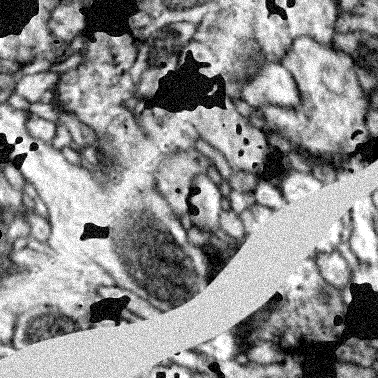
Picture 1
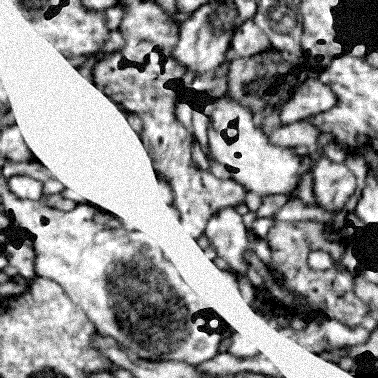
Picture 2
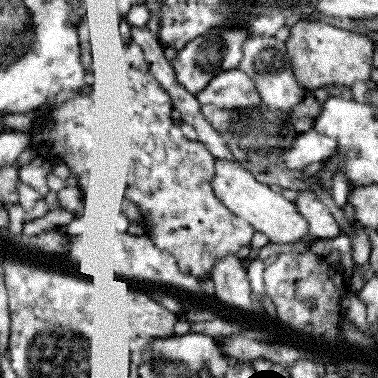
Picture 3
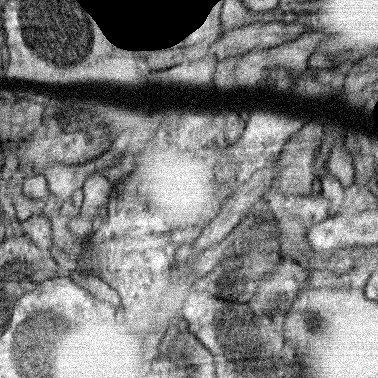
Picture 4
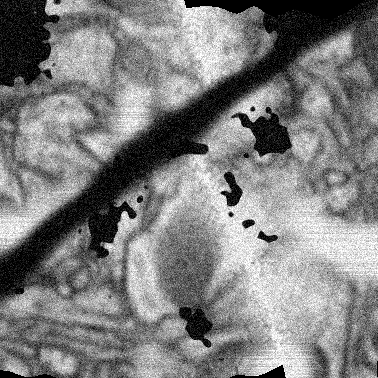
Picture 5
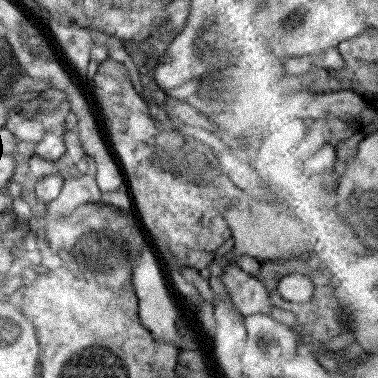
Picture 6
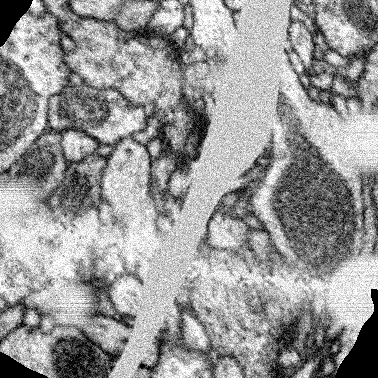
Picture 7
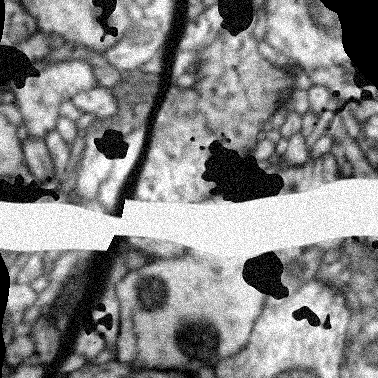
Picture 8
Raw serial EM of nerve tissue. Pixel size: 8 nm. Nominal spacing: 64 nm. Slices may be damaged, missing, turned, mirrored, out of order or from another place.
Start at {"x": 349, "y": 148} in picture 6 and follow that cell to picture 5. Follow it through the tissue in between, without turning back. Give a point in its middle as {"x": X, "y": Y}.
{"x": 38, "y": 198}

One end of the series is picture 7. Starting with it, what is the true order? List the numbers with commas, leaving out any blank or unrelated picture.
7, 1, 2, 5, 3, 8, 4, 6

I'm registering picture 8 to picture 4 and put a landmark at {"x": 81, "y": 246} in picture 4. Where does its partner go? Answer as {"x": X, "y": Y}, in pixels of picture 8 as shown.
{"x": 285, "y": 99}

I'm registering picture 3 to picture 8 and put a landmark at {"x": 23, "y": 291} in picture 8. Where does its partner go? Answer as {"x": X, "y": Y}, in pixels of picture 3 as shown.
{"x": 377, "y": 285}

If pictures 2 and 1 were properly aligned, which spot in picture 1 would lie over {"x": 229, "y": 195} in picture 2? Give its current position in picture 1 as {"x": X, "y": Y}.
{"x": 207, "y": 169}

